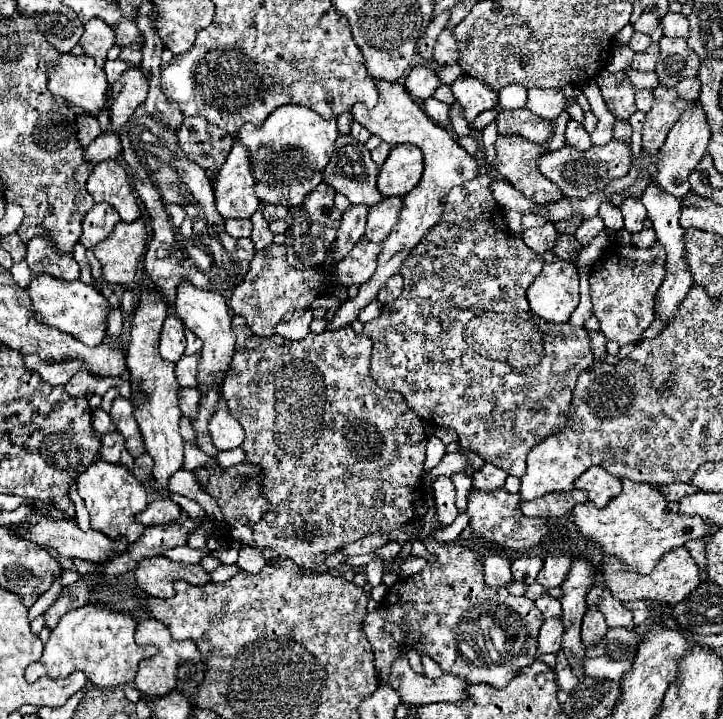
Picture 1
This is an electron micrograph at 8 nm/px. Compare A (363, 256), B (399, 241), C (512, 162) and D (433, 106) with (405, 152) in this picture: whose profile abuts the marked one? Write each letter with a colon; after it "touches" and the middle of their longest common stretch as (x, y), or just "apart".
A: apart
B: touches (423, 163)
C: apart
D: apart

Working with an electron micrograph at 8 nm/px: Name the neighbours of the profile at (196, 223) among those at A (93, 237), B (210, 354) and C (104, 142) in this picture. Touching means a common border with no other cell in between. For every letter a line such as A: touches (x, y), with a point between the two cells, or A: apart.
A: apart
B: touches (198, 288)
C: touches (121, 146)

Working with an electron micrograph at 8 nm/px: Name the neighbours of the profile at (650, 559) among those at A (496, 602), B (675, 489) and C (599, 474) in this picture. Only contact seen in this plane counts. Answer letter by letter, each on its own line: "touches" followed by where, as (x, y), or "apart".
A: apart
B: touches (662, 494)
C: touches (610, 499)

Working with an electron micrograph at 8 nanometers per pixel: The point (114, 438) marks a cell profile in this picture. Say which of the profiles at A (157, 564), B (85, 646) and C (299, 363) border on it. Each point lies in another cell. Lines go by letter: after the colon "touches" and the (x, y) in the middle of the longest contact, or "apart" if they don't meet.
A: apart
B: apart
C: apart

